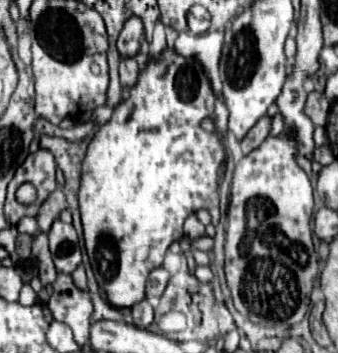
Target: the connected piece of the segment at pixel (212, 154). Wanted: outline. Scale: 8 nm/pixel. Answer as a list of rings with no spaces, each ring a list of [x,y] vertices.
[[[166,48],[158,61],[150,61],[140,72],[130,94],[114,108],[112,118],[102,124],[90,140],[82,162],[78,192],[84,242],[94,276],[106,290],[108,302],[118,308],[132,308],[136,302],[144,300],[148,274],[162,266],[168,246],[182,238],[182,224],[192,212],[206,208],[212,216],[212,224],[216,226],[220,222],[216,180],[224,160],[224,148],[218,136],[202,128],[202,120],[210,118],[214,112],[216,96],[208,74],[196,58],[186,58],[174,48]]]

